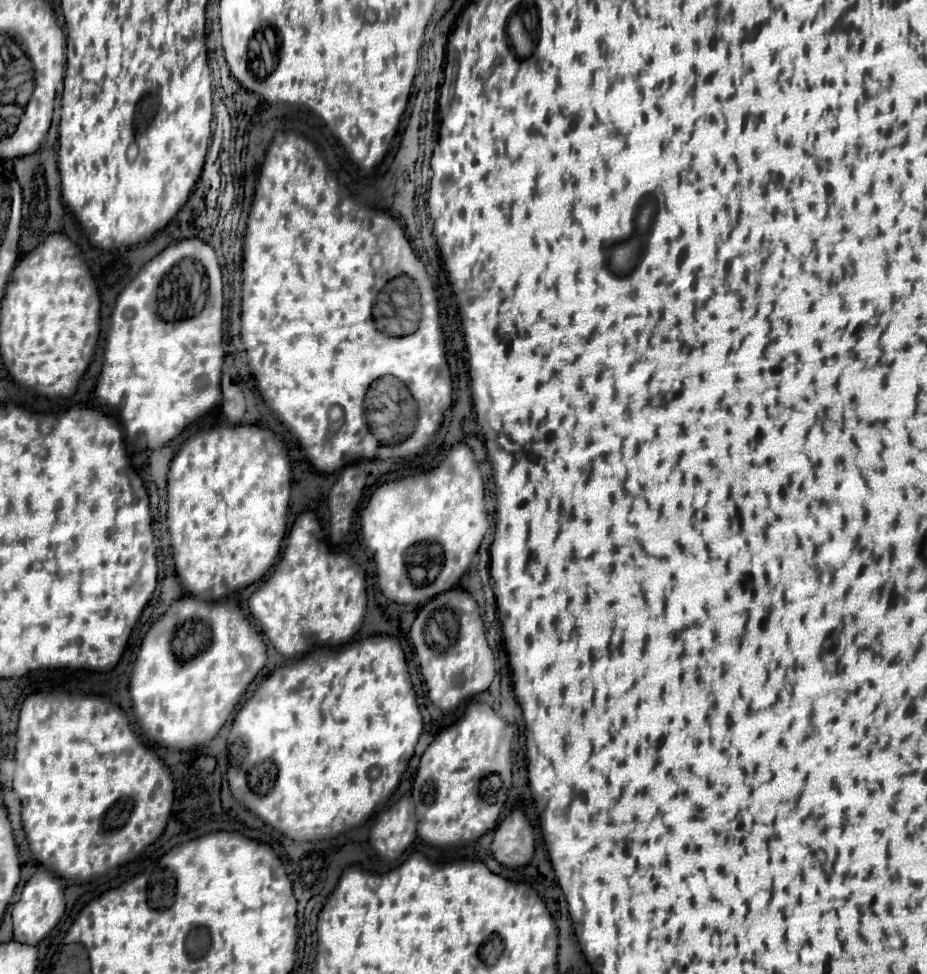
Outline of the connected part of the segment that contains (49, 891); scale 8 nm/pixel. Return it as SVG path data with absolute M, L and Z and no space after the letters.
M38 870L24 886L22 896L18 904L12 910L12 922L14 922L14 940L22 944L38 944L42 938L48 936L48 932L58 924L58 920L64 914L64 886L62 878L54 876L48 870Z

